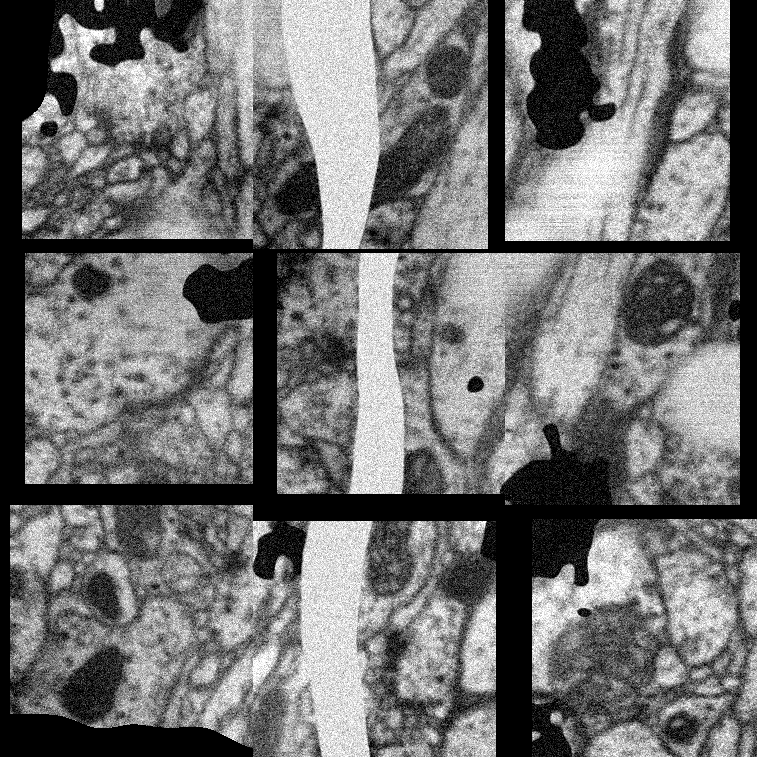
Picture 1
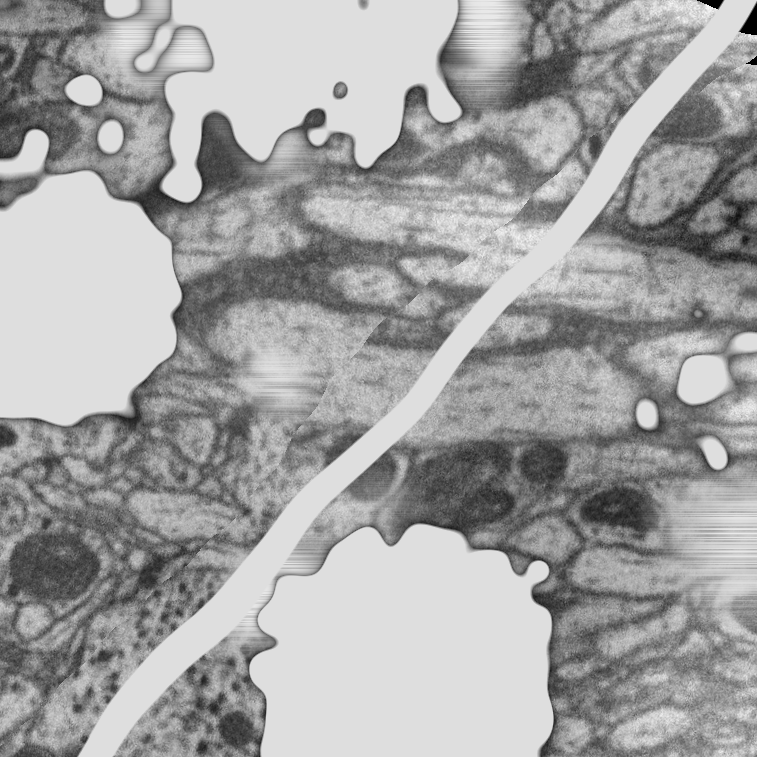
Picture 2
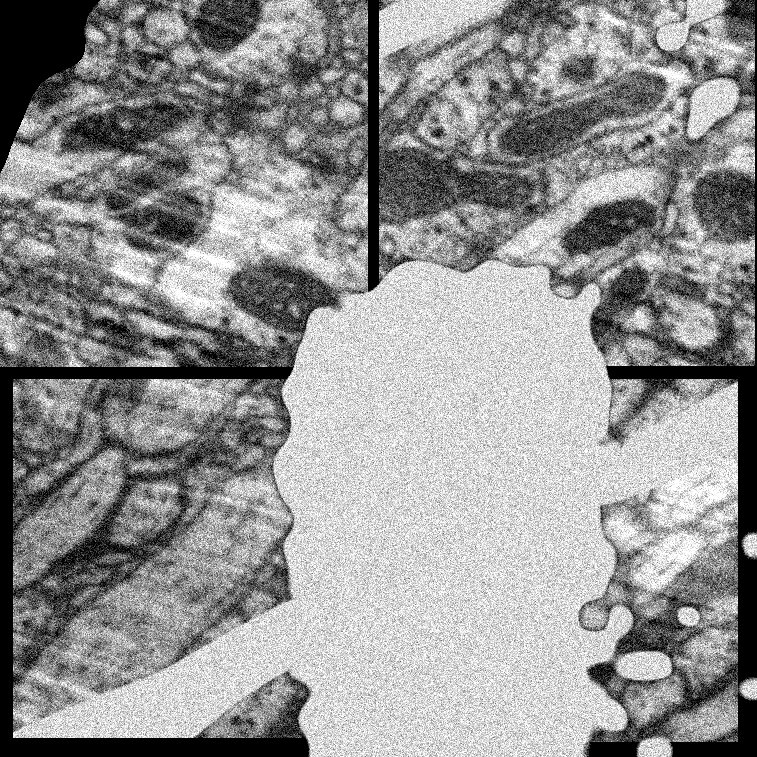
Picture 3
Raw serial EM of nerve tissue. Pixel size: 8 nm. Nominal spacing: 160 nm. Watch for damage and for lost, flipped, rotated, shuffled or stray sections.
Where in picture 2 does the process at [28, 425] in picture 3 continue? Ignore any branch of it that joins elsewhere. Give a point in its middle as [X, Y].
[107, 61]

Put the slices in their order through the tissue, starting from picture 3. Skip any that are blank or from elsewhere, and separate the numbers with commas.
3, 1, 2

